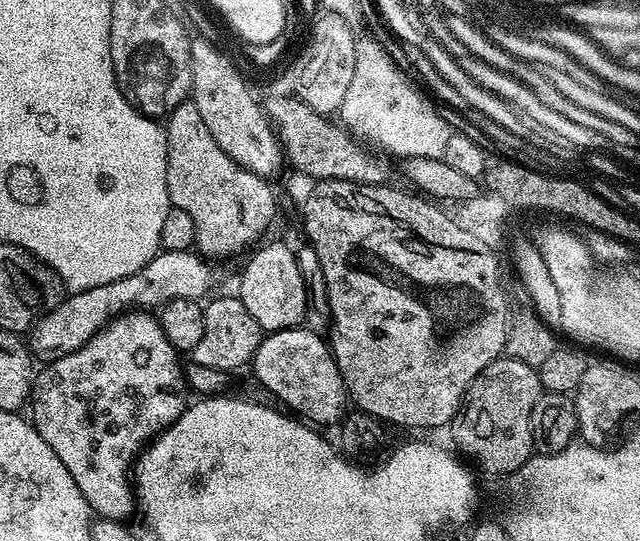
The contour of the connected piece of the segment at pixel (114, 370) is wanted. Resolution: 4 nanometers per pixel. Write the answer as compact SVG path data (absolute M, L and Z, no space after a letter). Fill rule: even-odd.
M125 311L111 317L84 347L63 357L54 357L46 370L35 376L32 390L34 430L56 455L60 455L60 463L68 467L76 487L80 487L80 495L84 495L99 518L122 521L136 509L136 489L132 484L132 466L136 458L187 409L188 386L183 376L183 362L178 360L178 350L168 343L153 312Z

